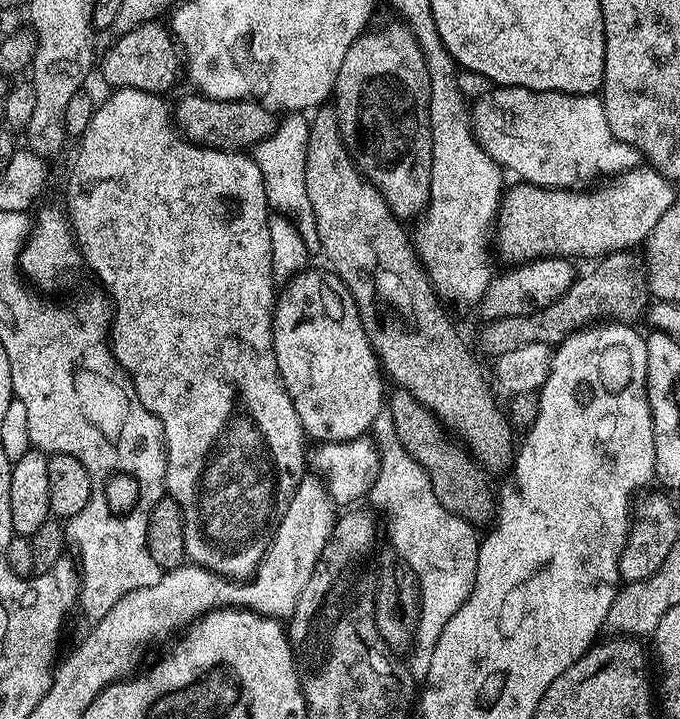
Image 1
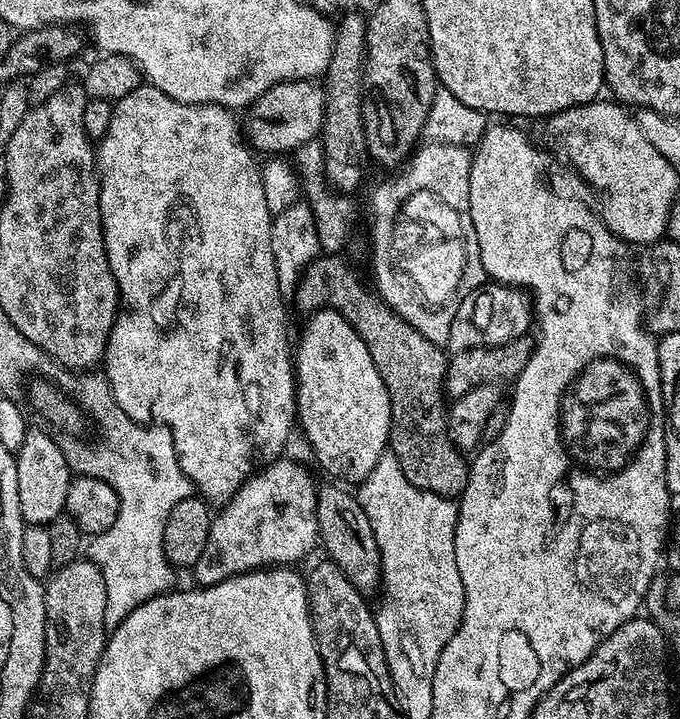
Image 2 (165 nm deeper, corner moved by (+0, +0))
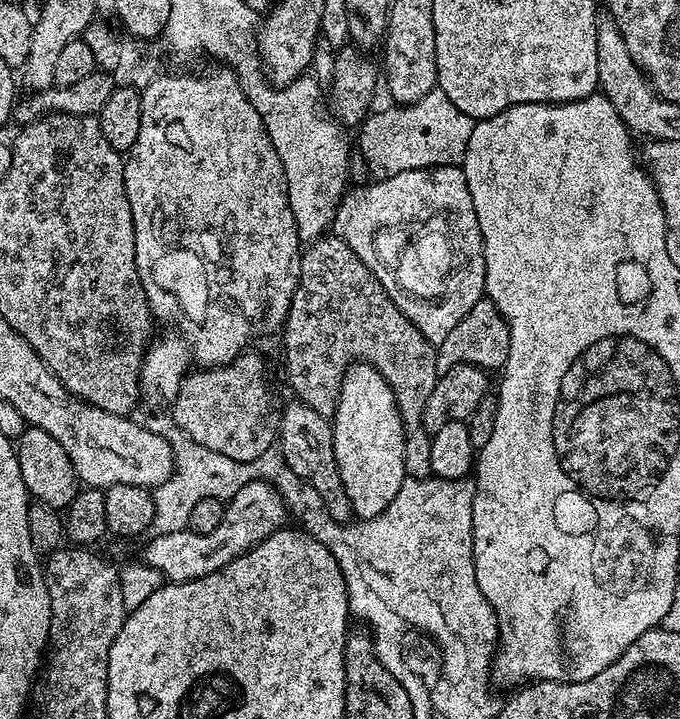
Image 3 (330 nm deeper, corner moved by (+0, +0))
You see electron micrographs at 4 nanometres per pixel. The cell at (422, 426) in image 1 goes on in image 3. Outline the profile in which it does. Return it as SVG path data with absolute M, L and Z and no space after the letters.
M324 234L311 241L303 249L300 258L300 281L294 298L290 302L288 317L282 329L284 340L284 364L288 367L288 380L296 391L295 399L301 404L310 406L310 410L324 412L324 396L335 397L340 387L340 377L350 358L371 364L388 380L396 405L400 407L400 420L404 424L404 475L413 480L426 480L432 476L430 466L430 446L432 438L424 428L422 420L423 404L429 398L438 377L436 371L437 345L431 344L398 310L387 290L370 274L370 270L361 258L333 234Z

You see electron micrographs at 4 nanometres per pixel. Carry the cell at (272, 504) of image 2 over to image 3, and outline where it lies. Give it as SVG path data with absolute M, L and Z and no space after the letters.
M255 480L242 486L242 490L232 496L231 503L236 504L236 520L232 514L225 514L222 522L210 534L194 534L185 530L153 535L153 540L144 548L143 563L149 568L157 568L161 577L168 582L181 584L187 580L197 580L222 570L222 566L234 562L234 558L285 527L289 519L288 510L284 507L284 500L278 490L264 480Z

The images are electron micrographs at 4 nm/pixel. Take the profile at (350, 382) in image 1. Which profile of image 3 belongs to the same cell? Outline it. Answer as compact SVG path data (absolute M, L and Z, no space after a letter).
M352 362L344 369L340 377L340 387L334 397L336 413L331 413L332 437L334 438L334 467L340 475L340 484L344 487L342 493L347 507L351 509L353 517L361 521L372 520L382 510L394 502L404 475L404 424L400 420L400 407L392 393L388 380L378 374L378 370L371 364Z

